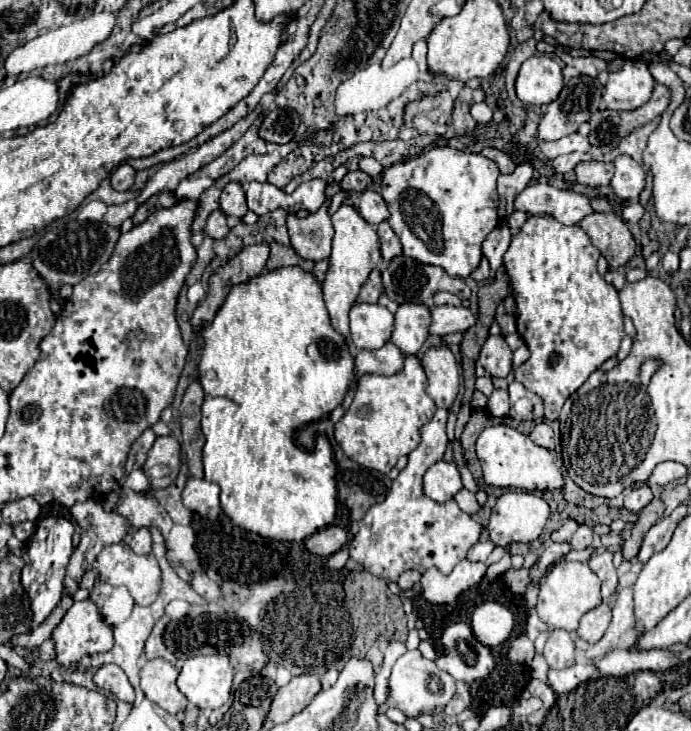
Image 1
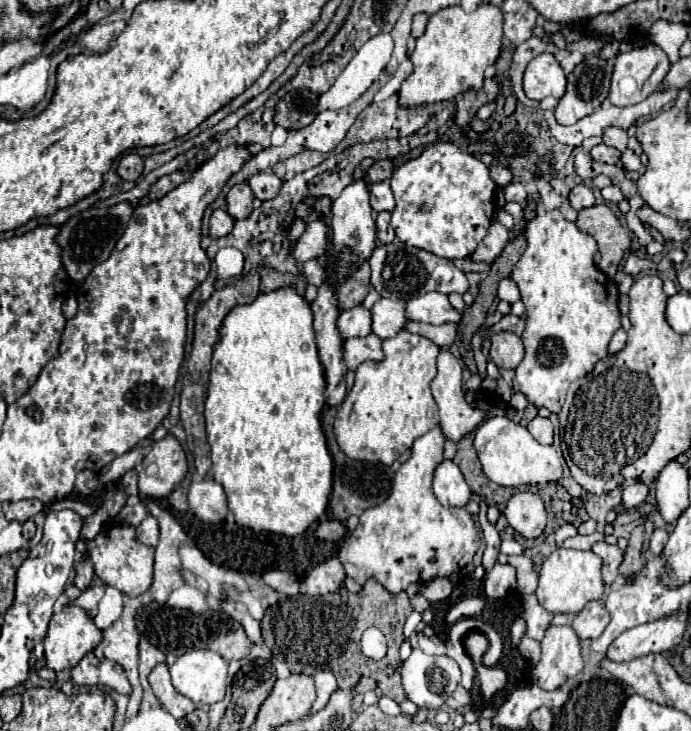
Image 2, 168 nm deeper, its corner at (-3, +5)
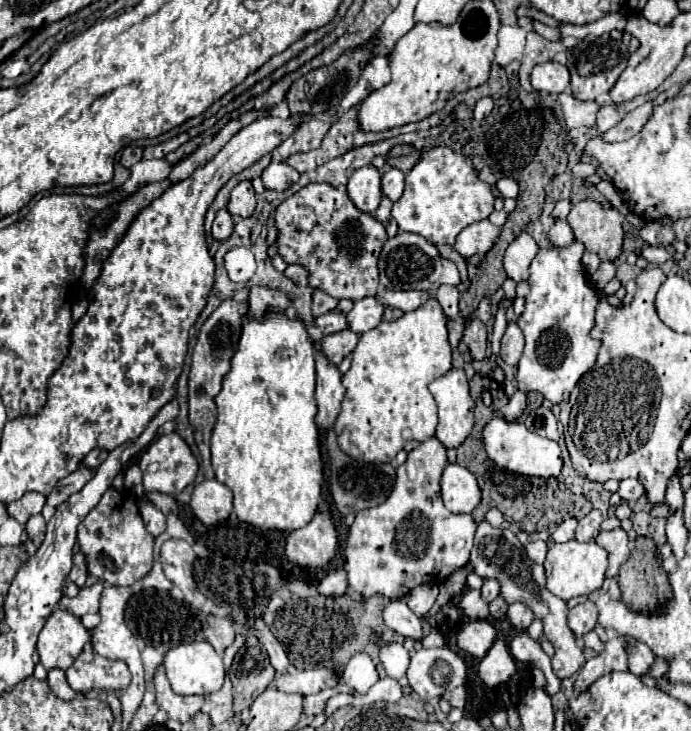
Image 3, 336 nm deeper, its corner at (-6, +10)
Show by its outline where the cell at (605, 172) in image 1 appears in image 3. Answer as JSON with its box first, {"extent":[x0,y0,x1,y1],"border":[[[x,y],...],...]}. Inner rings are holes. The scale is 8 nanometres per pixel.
{"extent":[603,102,653,144],"border":[[[645,102],[643,106],[631,110],[629,114],[623,116],[623,120],[619,122],[619,126],[615,126],[615,128],[611,128],[611,130],[607,130],[607,132],[603,134],[603,140],[605,140],[605,142],[611,142],[611,144],[613,144],[613,142],[629,140],[631,136],[635,136],[635,134],[643,128],[643,124],[647,122],[651,110],[653,110],[653,104],[651,104],[651,102]]]}

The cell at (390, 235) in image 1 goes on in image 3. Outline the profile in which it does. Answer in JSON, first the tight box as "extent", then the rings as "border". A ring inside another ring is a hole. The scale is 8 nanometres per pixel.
{"extent":[373,198,393,226],"border":[[[383,198],[383,200],[381,200],[381,204],[379,204],[379,208],[375,210],[375,214],[373,214],[373,216],[375,216],[383,226],[387,226],[391,218],[392,208],[393,202],[391,202],[391,200],[387,200],[387,198]]]}

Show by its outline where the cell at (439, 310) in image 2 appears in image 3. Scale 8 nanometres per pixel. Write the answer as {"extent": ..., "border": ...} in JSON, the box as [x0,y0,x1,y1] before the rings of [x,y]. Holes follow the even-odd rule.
{"extent":[377,290,431,312],"border":[[[385,290],[383,294],[377,296],[383,304],[391,306],[391,308],[399,308],[403,312],[413,312],[419,306],[423,306],[431,294],[429,292],[395,292],[395,290]]]}

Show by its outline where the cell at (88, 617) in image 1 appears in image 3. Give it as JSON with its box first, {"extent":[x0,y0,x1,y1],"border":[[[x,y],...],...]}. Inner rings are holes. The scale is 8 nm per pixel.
{"extent":[37,610,91,670],"border":[[[55,610],[47,618],[37,642],[37,652],[43,668],[67,670],[89,640],[91,632],[75,614],[67,610]]]}

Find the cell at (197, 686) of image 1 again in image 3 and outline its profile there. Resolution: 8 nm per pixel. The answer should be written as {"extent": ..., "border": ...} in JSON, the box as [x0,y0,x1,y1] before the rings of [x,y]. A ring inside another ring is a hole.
{"extent":[163,642,225,696],"border":[[[191,642],[183,644],[177,648],[171,648],[165,654],[163,668],[167,672],[167,678],[171,682],[171,688],[177,694],[199,694],[207,696],[217,690],[221,690],[223,680],[225,680],[225,668],[223,668],[223,658],[215,652],[215,648],[209,642]]]}

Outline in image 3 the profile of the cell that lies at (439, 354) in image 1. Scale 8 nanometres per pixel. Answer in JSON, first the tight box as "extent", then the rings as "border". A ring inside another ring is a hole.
{"extent":[429,368,475,448],"border":[[[451,368],[445,376],[433,380],[429,390],[439,406],[439,424],[435,436],[445,448],[457,448],[471,432],[475,402],[469,396],[469,381],[461,368]]]}

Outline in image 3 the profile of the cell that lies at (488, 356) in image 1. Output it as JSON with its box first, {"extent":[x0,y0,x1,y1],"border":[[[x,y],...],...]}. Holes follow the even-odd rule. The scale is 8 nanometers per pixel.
{"extent":[499,322,525,366],"border":[[[509,322],[507,330],[503,334],[501,340],[501,352],[499,356],[509,364],[509,366],[517,366],[521,354],[523,354],[523,346],[525,346],[525,336],[519,328],[517,322]]]}

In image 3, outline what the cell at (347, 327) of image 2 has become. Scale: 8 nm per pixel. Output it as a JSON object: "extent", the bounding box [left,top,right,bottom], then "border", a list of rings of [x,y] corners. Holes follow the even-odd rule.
{"extent":[315,312,349,334],"border":[[[329,312],[329,314],[323,314],[323,316],[315,318],[315,322],[317,322],[317,326],[323,334],[335,334],[335,332],[341,332],[341,330],[349,328],[345,312]]]}

